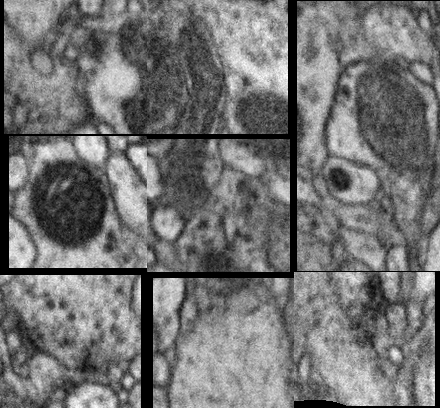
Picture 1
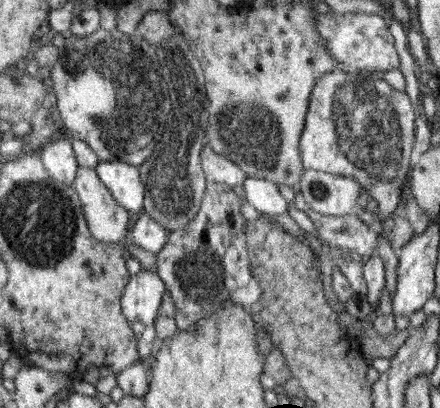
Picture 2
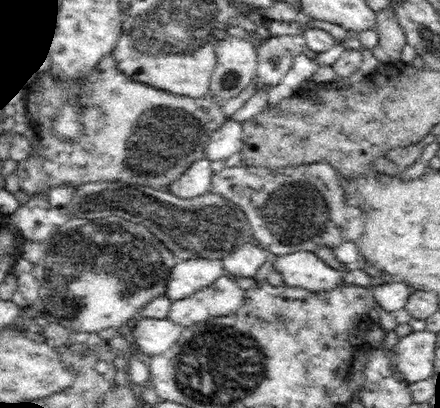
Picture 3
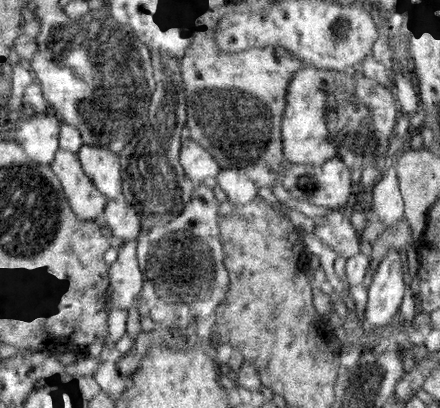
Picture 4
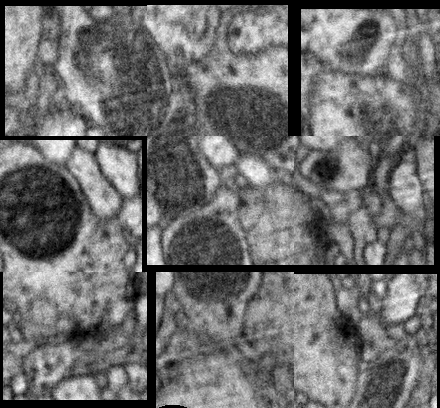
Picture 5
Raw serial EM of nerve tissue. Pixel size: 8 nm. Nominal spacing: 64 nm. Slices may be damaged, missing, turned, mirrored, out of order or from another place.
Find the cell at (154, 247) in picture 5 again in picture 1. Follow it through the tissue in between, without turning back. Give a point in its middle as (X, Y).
(165, 293)

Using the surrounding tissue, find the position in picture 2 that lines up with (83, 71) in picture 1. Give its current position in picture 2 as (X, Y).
(57, 89)

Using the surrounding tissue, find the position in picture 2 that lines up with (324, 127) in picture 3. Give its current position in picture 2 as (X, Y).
(289, 290)

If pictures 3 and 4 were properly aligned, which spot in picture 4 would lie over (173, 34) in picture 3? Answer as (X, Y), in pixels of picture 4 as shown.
(342, 123)

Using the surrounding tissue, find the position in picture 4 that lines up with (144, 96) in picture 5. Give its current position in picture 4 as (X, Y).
(118, 93)

